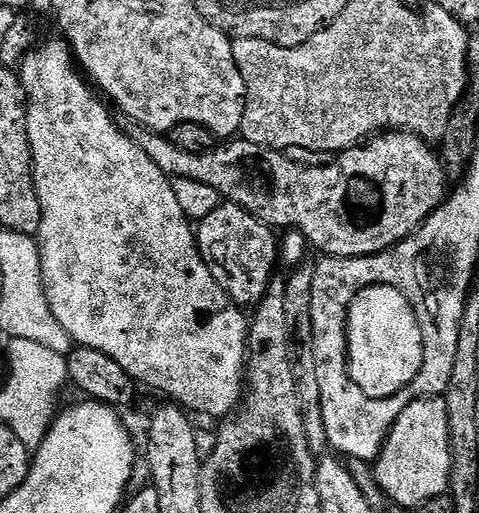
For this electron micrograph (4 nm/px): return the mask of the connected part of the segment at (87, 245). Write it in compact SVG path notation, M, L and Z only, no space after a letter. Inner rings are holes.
M56 40L30 48L19 62L19 76L25 89L26 130L29 132L32 153L33 185L37 189L42 207L39 234L42 285L46 291L51 315L59 321L60 327L63 327L63 331L73 343L83 347L95 347L95 351L103 351L103 355L111 355L111 359L115 359L115 363L119 363L119 367L123 367L123 371L127 371L127 375L133 378L134 382L142 386L150 385L151 388L166 393L169 396L166 398L170 402L194 414L195 412L206 413L209 417L217 417L216 419L228 418L243 400L249 340L249 321L246 314L245 317L241 314L244 312L234 306L232 299L223 291L223 287L215 283L211 271L207 271L207 263L203 263L203 255L197 246L194 226L189 218L183 215L183 207L179 207L175 199L172 180L166 173L159 171L159 167L155 167L151 159L147 159L147 155L126 135L120 124L117 126L109 118L110 106L98 96L94 86L87 83L86 78L79 72L68 44L64 40Z

